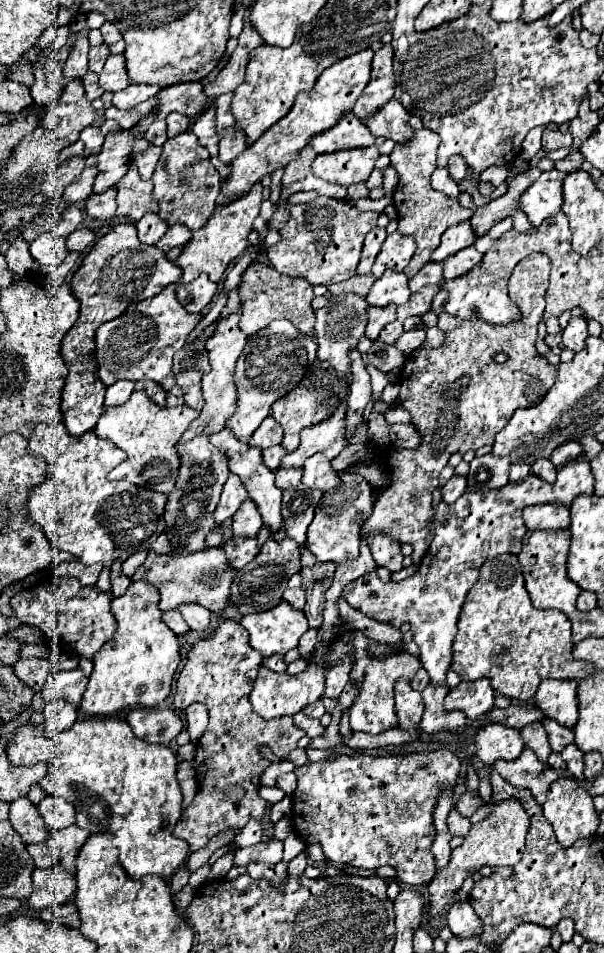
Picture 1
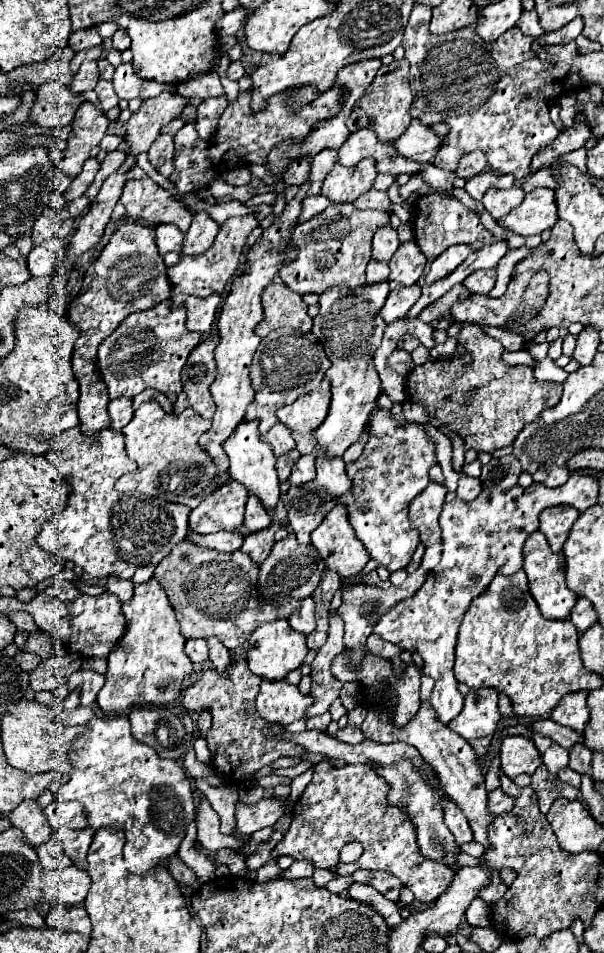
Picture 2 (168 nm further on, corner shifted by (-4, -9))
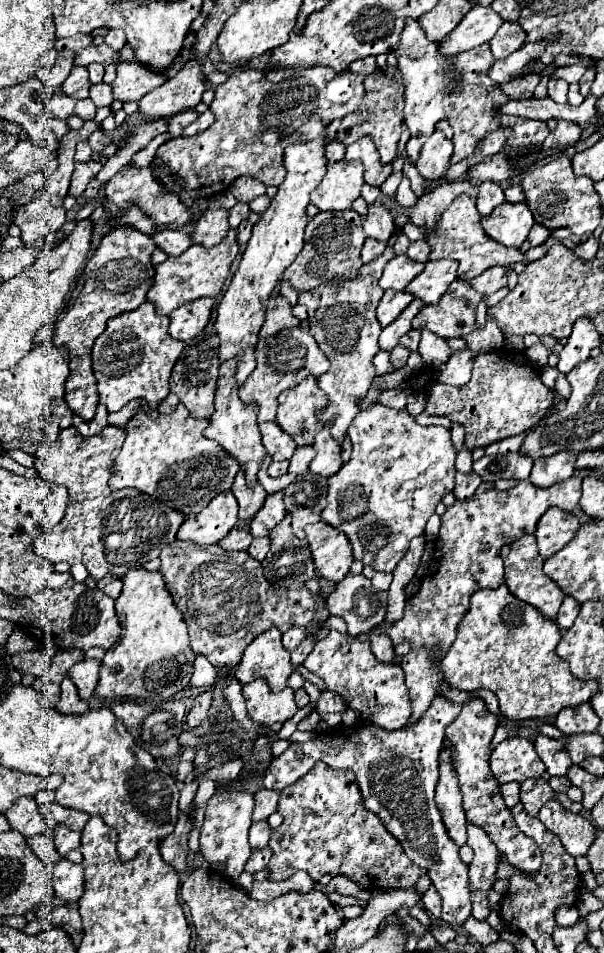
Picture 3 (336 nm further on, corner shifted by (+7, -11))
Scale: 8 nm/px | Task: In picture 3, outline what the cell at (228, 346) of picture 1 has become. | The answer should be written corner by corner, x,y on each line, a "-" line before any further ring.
327,132
317,136
315,140
291,144
285,148
285,168
287,176
283,184
279,186
275,198
271,200
269,210
261,216
261,222
253,226
253,236
247,242
247,248
241,256
241,262
237,266
237,272
231,278
231,284
227,292
223,294
219,306
217,306
217,318
215,318
215,332
219,338
219,364
237,358
237,386
241,388
247,380
247,376
255,370
255,344
257,334
265,318
265,304
285,272
295,260
295,256
303,248
303,230
309,222
305,216
305,208
309,204
309,194
317,188
321,178
325,176
325,144
327,144

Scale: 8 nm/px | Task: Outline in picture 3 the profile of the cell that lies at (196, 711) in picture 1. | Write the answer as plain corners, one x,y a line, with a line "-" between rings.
203,692
203,694
199,694
193,700
191,710
187,712
187,724
189,724
189,728
197,728
205,720
205,716
207,716
207,712
211,708
211,702
213,702
211,692

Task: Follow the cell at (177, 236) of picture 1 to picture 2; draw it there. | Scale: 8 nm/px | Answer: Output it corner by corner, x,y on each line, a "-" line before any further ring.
204,210
196,212
194,214
194,220
192,220
192,226
186,232
182,254
194,256
194,254
206,252
212,246
218,230
220,230
220,224
214,222
208,212
204,212

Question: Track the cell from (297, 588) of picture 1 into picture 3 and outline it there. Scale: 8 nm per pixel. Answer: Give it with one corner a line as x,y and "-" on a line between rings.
293,626
287,632
283,632
283,646
291,652
299,646
299,642
305,638
305,630
301,626

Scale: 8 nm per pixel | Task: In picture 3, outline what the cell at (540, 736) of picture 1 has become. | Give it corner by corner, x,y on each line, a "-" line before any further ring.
537,736
535,750
537,750
539,758
543,760
549,776
565,776
569,766
573,764
569,760
569,756
565,756
563,742
559,742
559,740
553,740
547,736

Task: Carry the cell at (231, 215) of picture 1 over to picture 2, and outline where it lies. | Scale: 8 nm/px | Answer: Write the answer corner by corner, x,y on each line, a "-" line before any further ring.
254,214
230,218
220,226
220,234
216,236
214,246
210,250
206,250
200,256
182,256
178,264
170,266
166,276
172,284
172,296
170,296
172,304
180,306
188,296
204,298
204,296
214,294
214,292
220,294
226,288
228,280
234,276
234,272
236,272
236,268
238,268
238,264
246,252
246,238
256,226
258,226
258,220

